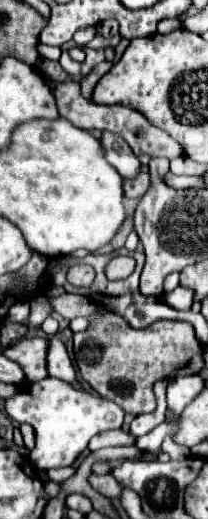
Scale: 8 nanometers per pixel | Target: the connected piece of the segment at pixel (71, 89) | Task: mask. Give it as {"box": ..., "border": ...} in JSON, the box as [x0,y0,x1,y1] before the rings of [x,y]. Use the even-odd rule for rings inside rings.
{"box":[45,79,183,163],"border":[[[45,79],[45,83],[49,85],[49,89],[53,91],[55,95],[55,101],[57,101],[57,111],[63,119],[71,121],[75,127],[79,129],[87,129],[87,131],[113,131],[113,133],[119,133],[127,143],[129,147],[133,149],[133,153],[143,161],[147,163],[149,159],[153,157],[167,157],[167,159],[173,159],[173,157],[183,157],[183,149],[181,145],[177,145],[177,141],[173,141],[165,131],[149,125],[149,121],[129,109],[129,107],[123,107],[123,105],[99,105],[99,103],[93,103],[89,99],[85,99],[79,91],[79,83],[75,81],[67,81],[67,83],[57,83],[57,81],[49,81]]]}

